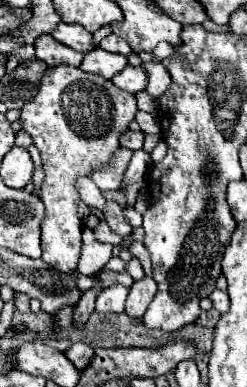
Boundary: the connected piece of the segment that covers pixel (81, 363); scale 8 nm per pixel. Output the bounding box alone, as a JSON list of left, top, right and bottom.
[66,343,94,369]

